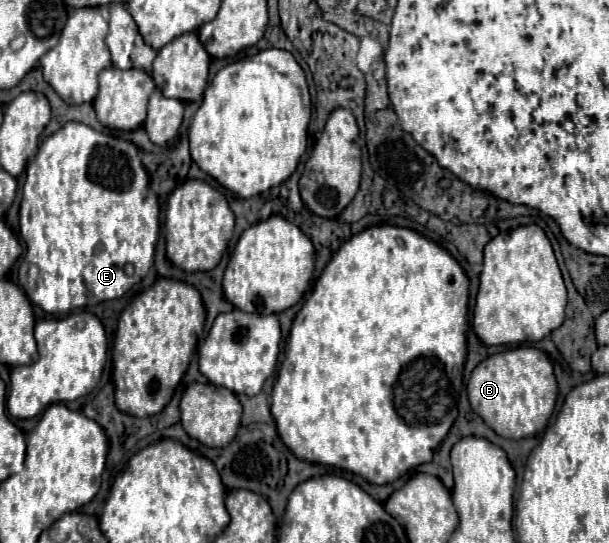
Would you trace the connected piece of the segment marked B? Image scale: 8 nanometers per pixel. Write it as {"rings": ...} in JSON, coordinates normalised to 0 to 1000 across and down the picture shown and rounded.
{"rings":[[[846,639],[787,669],[767,705],[777,757],[823,805],[859,808],[888,797],[911,753],[915,702],[901,657],[878,639]]]}

